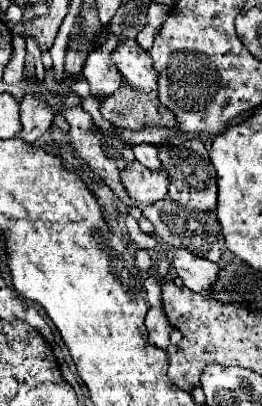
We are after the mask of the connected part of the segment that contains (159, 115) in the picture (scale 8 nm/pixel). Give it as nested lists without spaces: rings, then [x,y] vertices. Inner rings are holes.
[[[122,83],[116,93],[102,101],[102,117],[116,127],[140,129],[146,125],[176,127],[176,117],[170,109],[160,107],[158,93],[140,93],[130,85]]]

